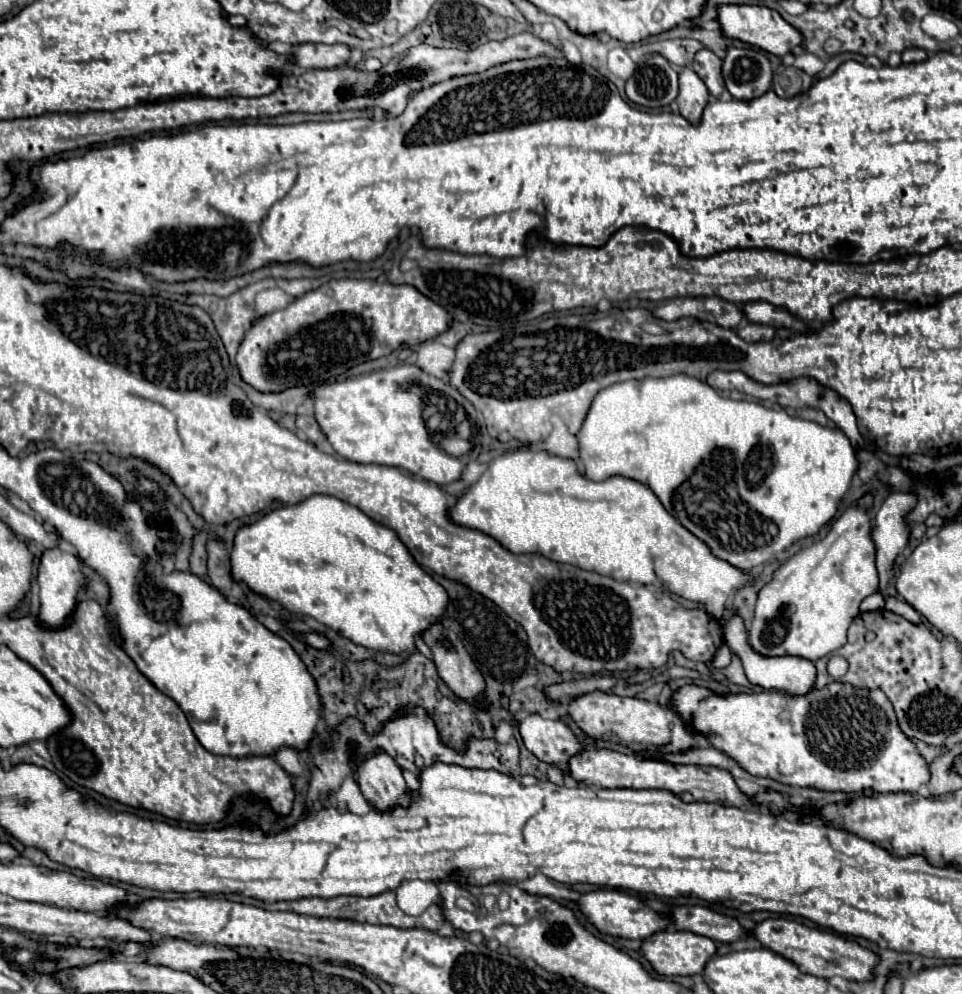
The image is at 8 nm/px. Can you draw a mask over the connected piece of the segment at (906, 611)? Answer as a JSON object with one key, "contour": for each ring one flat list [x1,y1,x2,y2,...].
{"contour":[[885,597,885,607,887,607,889,611,905,617,905,619,911,621,911,623,919,623,919,621,921,621,921,615,919,615,905,599,901,599,901,597]]}

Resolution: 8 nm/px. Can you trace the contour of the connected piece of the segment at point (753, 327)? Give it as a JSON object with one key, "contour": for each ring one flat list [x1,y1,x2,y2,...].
{"contour":[[747,323,747,327,741,327,737,333,747,343,759,343,759,341,771,341,771,339,775,339,775,329,771,325,761,327,759,323]]}

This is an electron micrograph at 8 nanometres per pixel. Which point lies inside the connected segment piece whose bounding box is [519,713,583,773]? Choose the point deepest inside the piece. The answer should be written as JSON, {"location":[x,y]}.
{"location":[553,742]}

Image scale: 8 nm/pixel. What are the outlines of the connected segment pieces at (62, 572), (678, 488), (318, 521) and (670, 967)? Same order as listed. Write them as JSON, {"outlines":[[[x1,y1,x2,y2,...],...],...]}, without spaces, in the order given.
{"outlines":[[[59,547,53,549,45,549,39,561,39,569,37,569,37,583,41,587,41,607,39,607,39,621,43,621,43,625,47,625,47,629,57,629,59,625,63,625,63,617,67,617,67,613,71,613,71,609,75,607,77,601,77,591,83,587,85,583,85,575,81,573,81,561,71,555,61,551]],[[673,375,673,377,663,377,663,379,645,377,645,379,631,379,631,381,609,385,607,389,599,391,595,401,591,403,587,419,581,427,581,431,577,433,577,439,579,439,581,459,585,463,585,475,591,481,603,481,607,477,621,475,621,477,629,477,629,479,635,479,635,481,647,485,659,497,663,507,685,529,689,529,695,537,699,537,703,543,707,543,707,547,711,549,711,553,715,557,731,563,733,567,737,567,741,571,751,571,753,567,767,563,775,553,785,551,787,547,791,547,795,541,799,541,803,537,815,535,823,525,827,525,835,517,837,503,847,493,849,481,851,481,853,473,857,471,855,449,851,447,849,439,845,437,845,433,841,429,831,429,831,427,823,427,813,421,805,421,801,417,789,415,785,409,767,409,755,401,733,401,729,397,721,397,705,381,699,381,689,375]],[[311,495,297,505,269,511,253,525,243,525,235,535,229,561,233,581,245,583,257,595,283,605,283,609,311,617,373,651,411,653,415,649,413,635,421,635,427,625,441,621,443,605,447,605,443,587,415,563,389,527,371,521,357,507,329,495]],[[665,929,665,931,653,933,651,937,643,939,641,953,659,975,667,975,667,977,671,977,671,975,697,975,703,971,705,963,715,953,715,941,711,941,707,937,699,937,689,931]]]}

